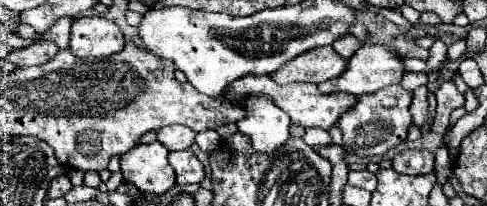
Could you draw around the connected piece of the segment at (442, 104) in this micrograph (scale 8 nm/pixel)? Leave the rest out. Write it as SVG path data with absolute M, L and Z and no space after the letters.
M445 82L437 90L437 114L435 114L435 122L431 128L439 134L445 134L445 130L449 128L451 112L461 106L465 106L465 96L455 88L453 82Z

